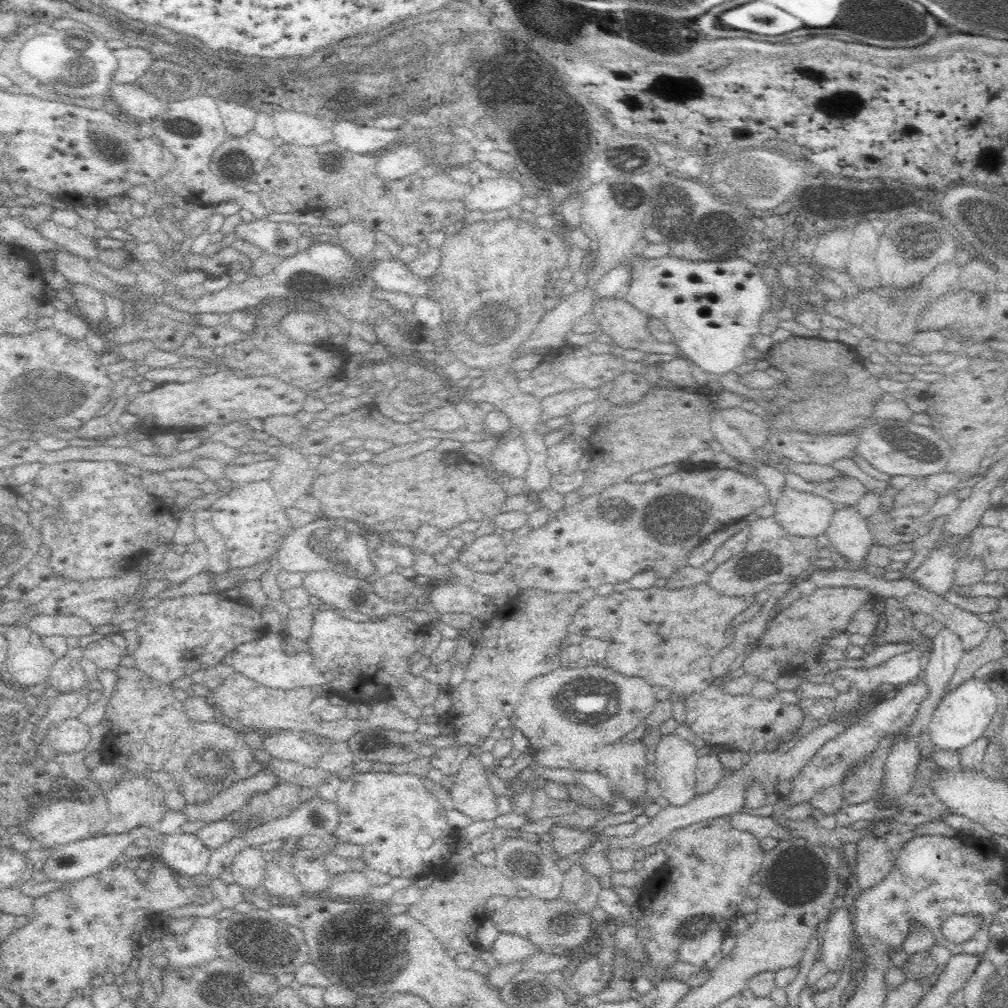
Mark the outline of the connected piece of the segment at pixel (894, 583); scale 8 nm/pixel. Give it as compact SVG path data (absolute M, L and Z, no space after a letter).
M843 566L840 570L818 570L810 576L812 582L816 582L818 586L841 586L841 587L853 587L863 590L868 594L878 595L879 597L892 597L896 600L904 603L907 606L909 613L923 612L930 615L933 619L940 621L943 625L950 628L952 631L956 631L962 639L962 645L964 649L969 651L978 644L986 641L987 632L990 628L990 623L982 621L978 615L971 612L960 609L954 606L952 603L939 597L937 594L926 590L920 585L914 584L914 581L910 578L903 578L898 580L886 580L882 577L872 576L867 571L860 569Z

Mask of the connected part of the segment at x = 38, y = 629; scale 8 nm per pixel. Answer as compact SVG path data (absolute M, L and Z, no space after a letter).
M40 614L35 615L28 622L32 632L40 636L88 636L98 630L96 626L88 624L83 618L68 614L68 616L56 616Z

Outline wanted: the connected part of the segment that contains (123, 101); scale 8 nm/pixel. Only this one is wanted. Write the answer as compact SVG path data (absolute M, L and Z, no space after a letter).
M112 84L112 96L130 116L136 116L142 120L156 116L162 108L160 100L156 96L144 92L138 86L132 86L132 84L124 84L124 86Z

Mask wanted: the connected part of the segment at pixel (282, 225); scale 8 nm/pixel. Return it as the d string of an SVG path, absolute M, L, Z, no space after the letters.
M255 219L241 223L235 228L237 239L251 243L263 253L276 254L281 259L292 257L299 252L298 241L301 231L291 222L270 222Z

